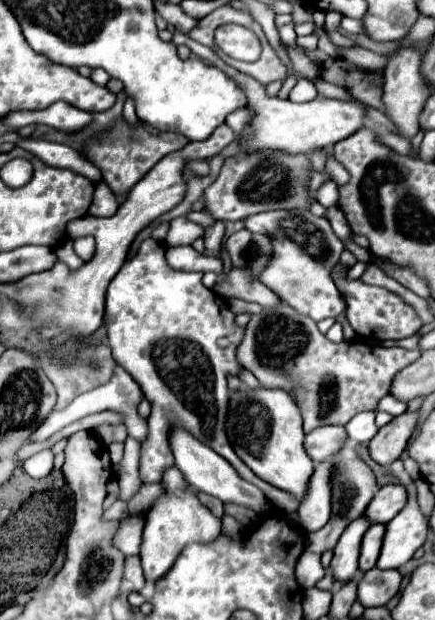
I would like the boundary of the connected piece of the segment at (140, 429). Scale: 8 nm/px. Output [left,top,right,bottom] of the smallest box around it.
[29,365,147,443]

